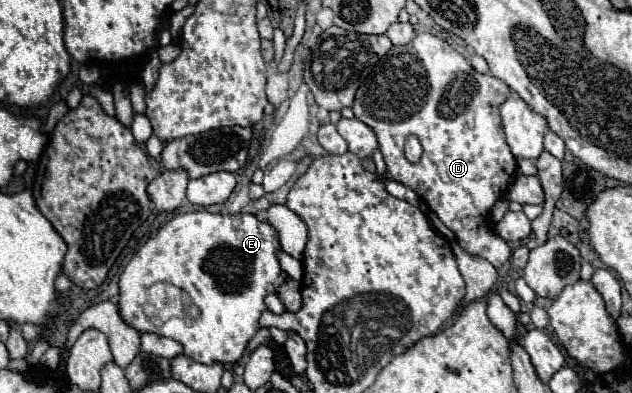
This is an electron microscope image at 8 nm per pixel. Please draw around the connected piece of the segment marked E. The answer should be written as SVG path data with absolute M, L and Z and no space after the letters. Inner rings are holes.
M195 211L195 213L181 213L175 215L159 233L157 237L149 239L129 261L125 271L121 273L121 295L119 295L119 311L121 317L141 333L159 333L159 335L169 335L177 339L185 355L205 363L237 363L245 351L253 335L259 331L259 317L267 309L265 297L269 293L277 293L279 287L285 283L287 273L281 269L277 251L281 249L277 231L267 223L261 221L257 215L249 213L237 213L237 215L219 215L219 213L209 213L209 211ZM205 269L221 269L221 289L217 287L217 281L213 275L209 275ZM155 283L177 283L183 293L183 315L201 315L195 321L177 321L173 329L173 321L167 321L163 327L155 327L149 323L149 319L143 313L143 295L147 295L147 289Z

